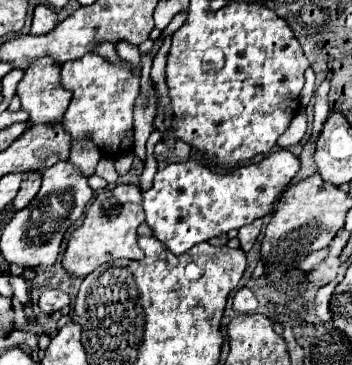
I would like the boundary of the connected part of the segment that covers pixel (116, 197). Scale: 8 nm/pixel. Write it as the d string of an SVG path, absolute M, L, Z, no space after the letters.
M122 184L116 188L102 190L90 204L86 218L68 240L68 248L62 258L62 266L72 276L88 276L100 264L118 258L142 260L144 252L138 248L138 226L146 220L142 210L142 190L136 184Z

